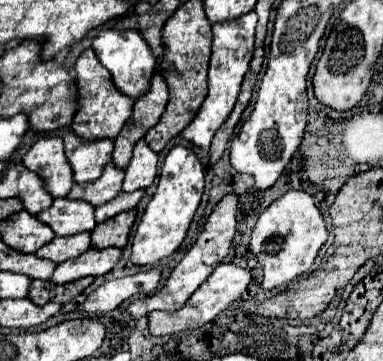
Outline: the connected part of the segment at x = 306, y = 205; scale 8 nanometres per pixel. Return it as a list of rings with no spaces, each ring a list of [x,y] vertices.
[[[289,190],[277,198],[257,220],[251,234],[251,252],[257,256],[263,268],[263,290],[273,290],[289,284],[297,276],[305,274],[315,262],[321,246],[327,242],[325,220],[315,206],[313,198],[301,190]]]

